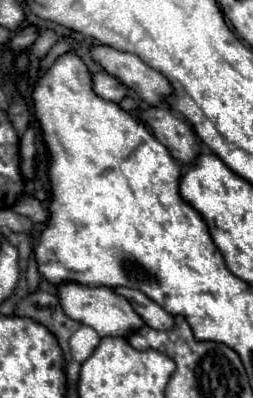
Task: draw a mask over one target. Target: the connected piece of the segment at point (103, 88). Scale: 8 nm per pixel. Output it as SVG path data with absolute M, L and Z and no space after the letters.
M107 72L93 74L93 88L101 98L113 100L113 102L121 102L127 94L127 88L115 76L109 76Z

